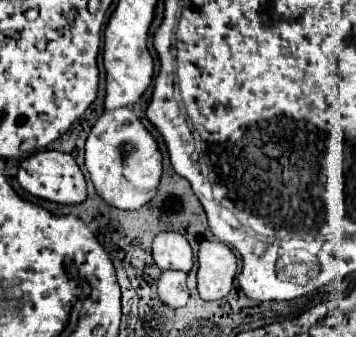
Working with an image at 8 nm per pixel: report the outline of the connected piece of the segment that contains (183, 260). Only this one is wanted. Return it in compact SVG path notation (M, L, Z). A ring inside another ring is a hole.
M168 231L156 235L152 243L152 257L162 271L176 269L184 273L192 269L192 259L194 259L186 237L180 233L168 233Z

